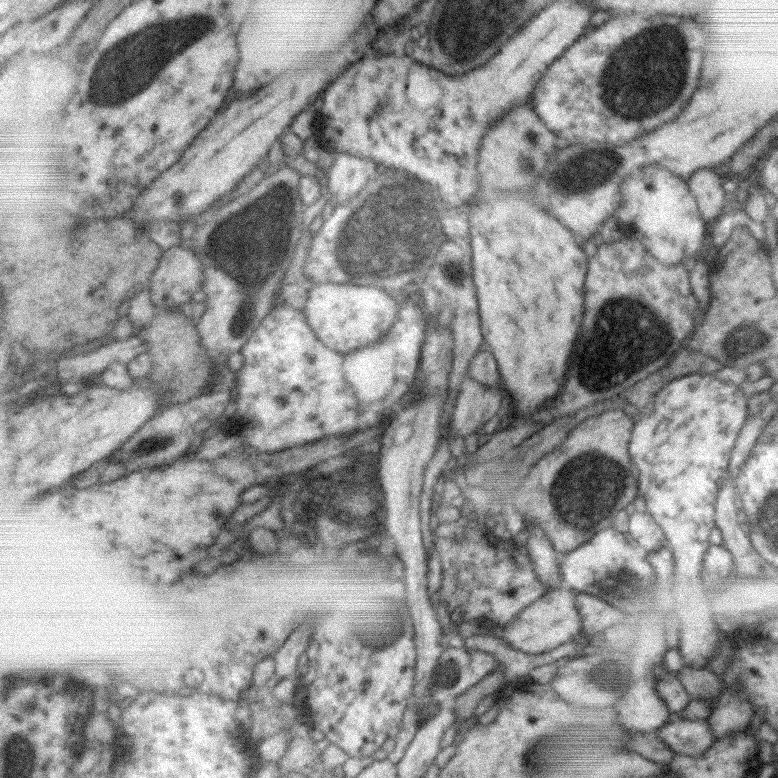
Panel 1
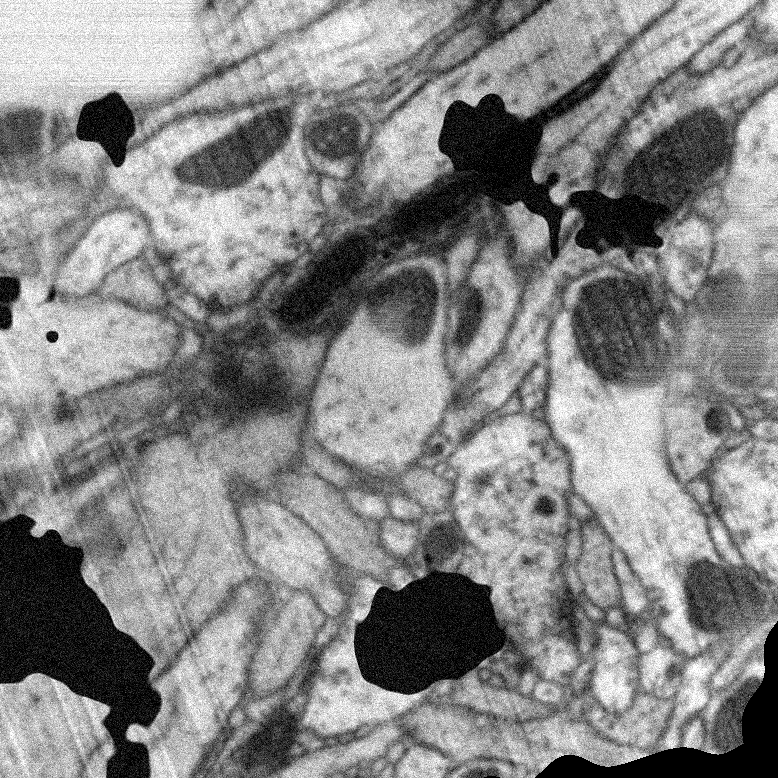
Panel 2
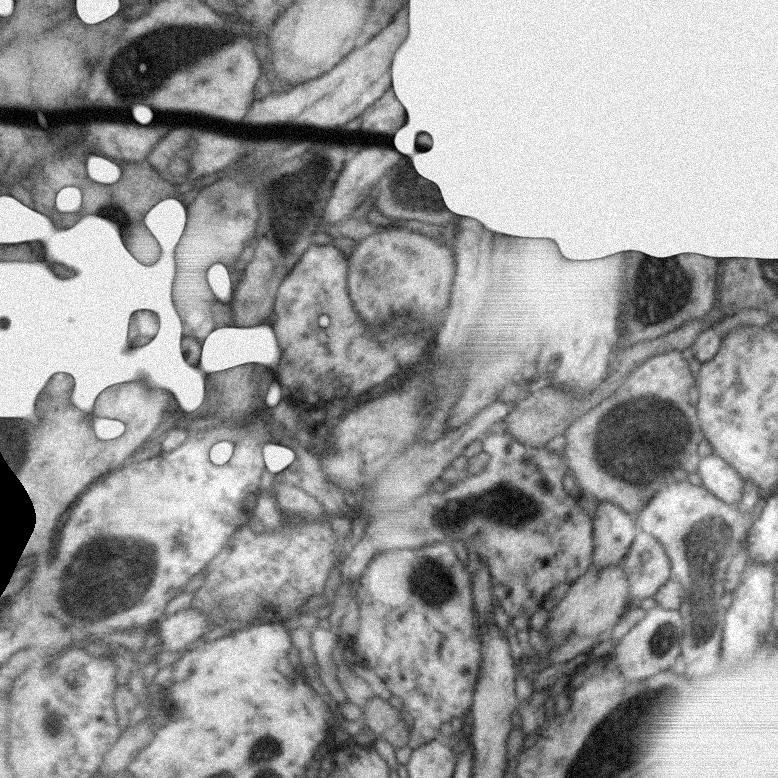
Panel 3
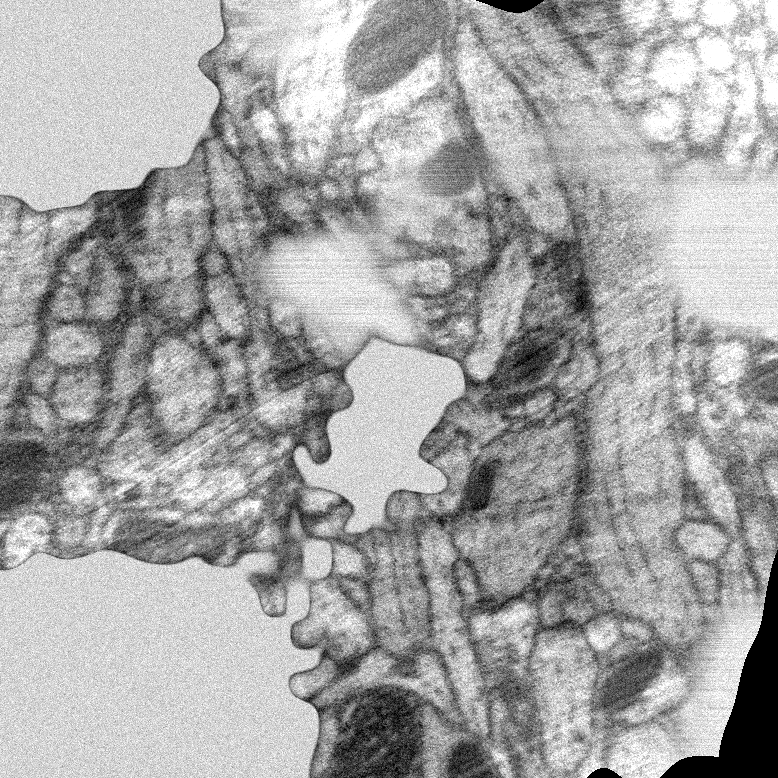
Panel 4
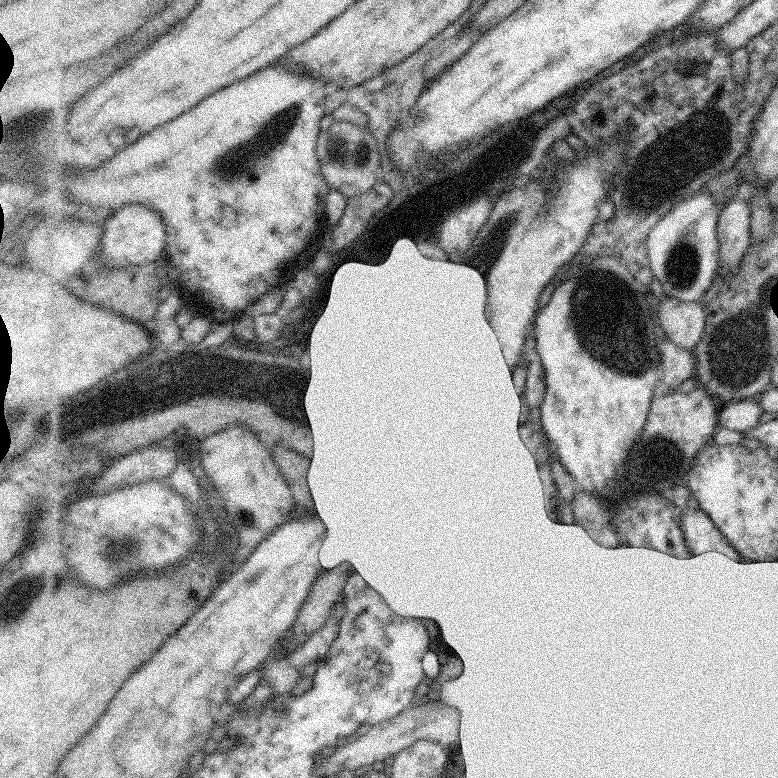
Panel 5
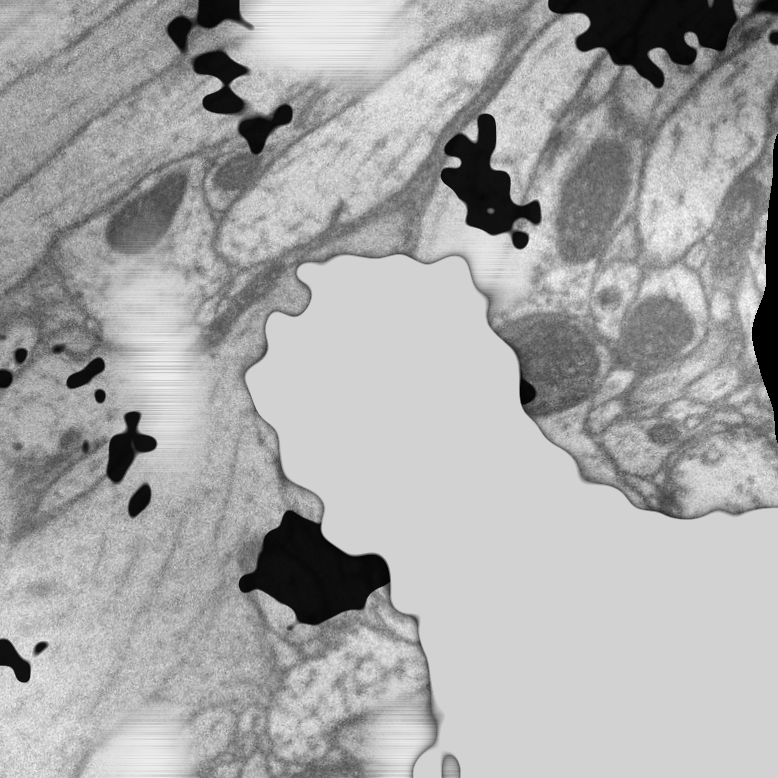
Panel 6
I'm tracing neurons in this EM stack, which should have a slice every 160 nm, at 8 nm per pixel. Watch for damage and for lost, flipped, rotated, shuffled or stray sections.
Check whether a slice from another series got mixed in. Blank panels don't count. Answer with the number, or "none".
4

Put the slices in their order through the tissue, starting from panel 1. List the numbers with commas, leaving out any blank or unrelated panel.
1, 3, 5, 2, 6

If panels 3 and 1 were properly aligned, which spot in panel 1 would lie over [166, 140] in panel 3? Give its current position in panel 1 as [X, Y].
[137, 197]

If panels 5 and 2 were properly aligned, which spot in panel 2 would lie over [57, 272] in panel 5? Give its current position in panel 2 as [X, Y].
[52, 268]

